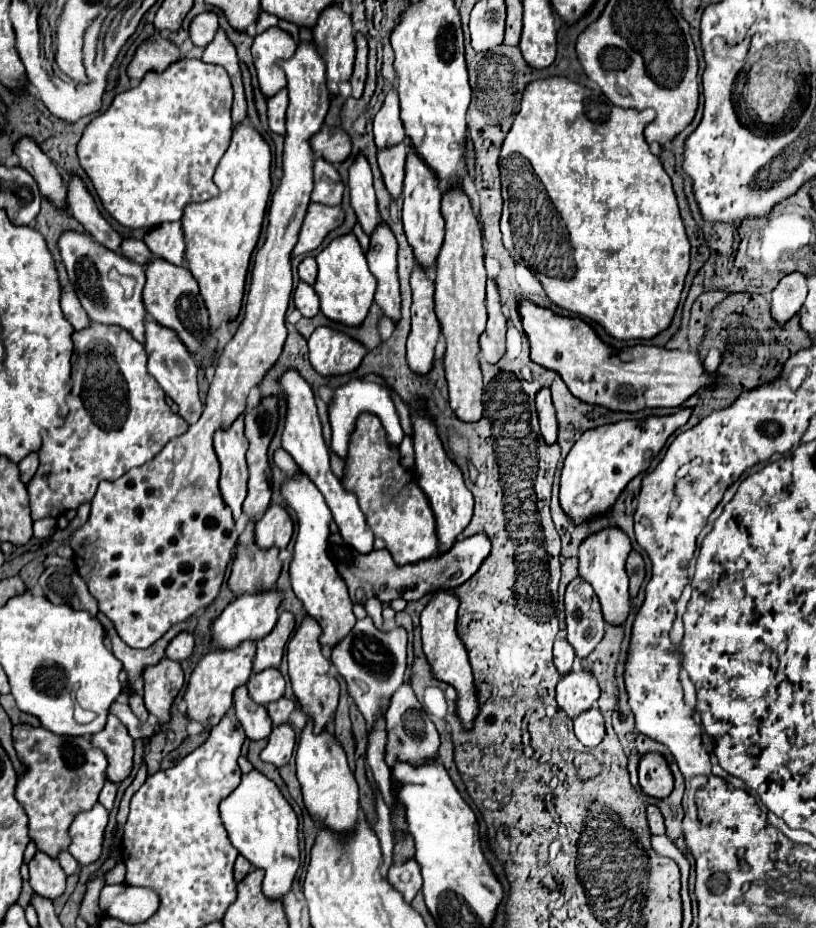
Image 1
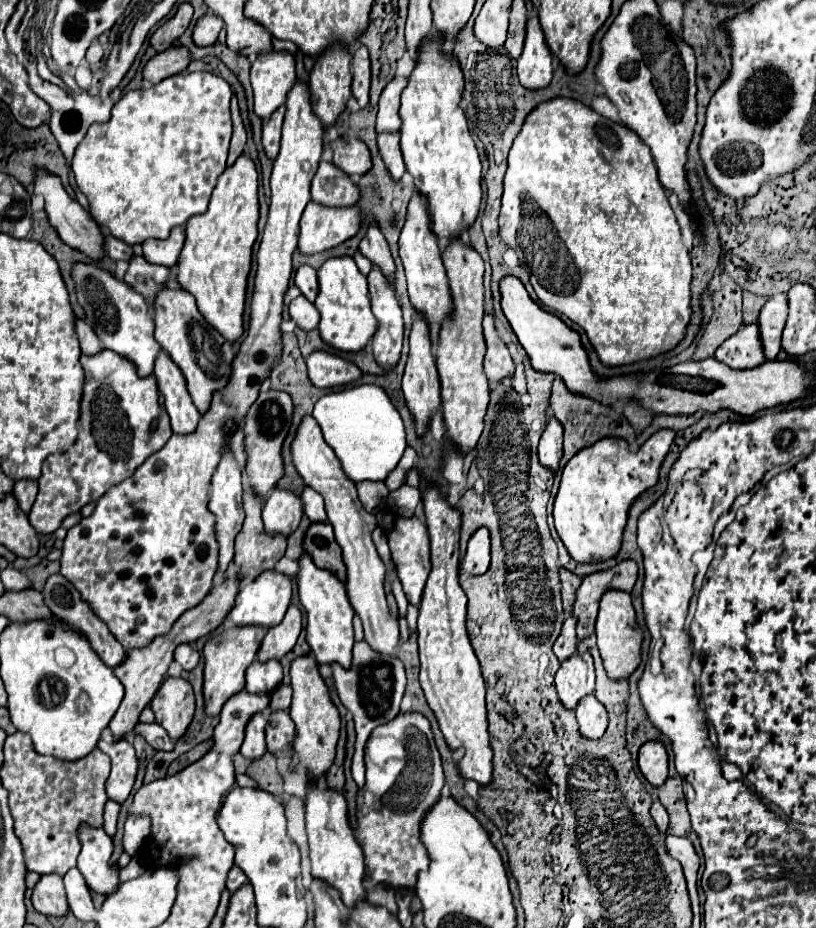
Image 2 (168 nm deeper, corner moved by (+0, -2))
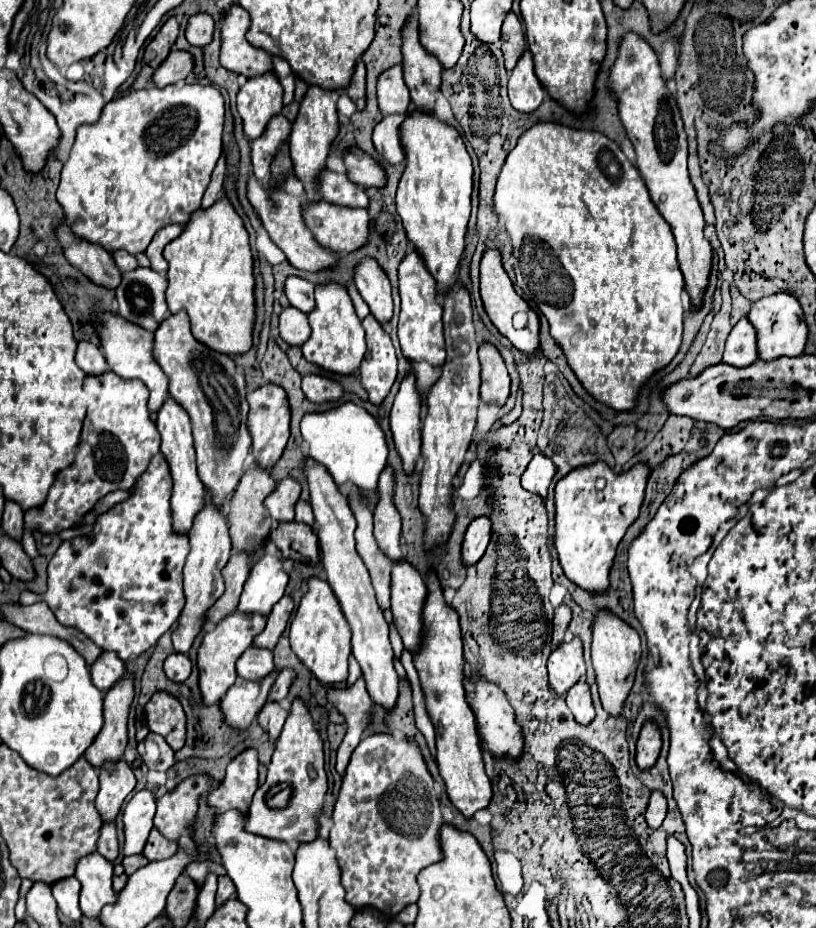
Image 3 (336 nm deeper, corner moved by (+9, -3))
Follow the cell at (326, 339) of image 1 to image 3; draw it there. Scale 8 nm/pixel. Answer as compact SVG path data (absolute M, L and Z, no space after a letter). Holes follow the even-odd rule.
M307 373L307 375L303 375L303 393L307 395L309 401L323 403L323 401L339 399L343 395L343 387L339 385L339 381L335 381L331 377Z

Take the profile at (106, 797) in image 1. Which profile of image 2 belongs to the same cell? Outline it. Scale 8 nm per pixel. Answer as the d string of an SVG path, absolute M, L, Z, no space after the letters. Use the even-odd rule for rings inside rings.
M110 800L110 802L106 804L106 810L104 810L104 832L106 832L110 838L114 838L114 834L116 834L118 812L120 812L120 806Z

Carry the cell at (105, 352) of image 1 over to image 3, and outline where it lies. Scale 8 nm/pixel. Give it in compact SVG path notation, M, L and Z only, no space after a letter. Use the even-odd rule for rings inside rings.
M109 371L109 373L105 373L105 377L85 375L83 389L89 395L89 407L87 407L87 417L83 421L75 461L73 461L73 465L69 465L67 469L57 473L45 503L25 511L25 529L29 529L29 531L59 533L63 529L73 527L75 523L81 521L81 517L87 511L93 509L97 499L105 497L109 491L115 491L115 489L129 491L135 485L137 477L147 469L149 459L159 451L159 433L157 433L155 423L151 421L151 413L147 409L147 389L141 381L121 379Z

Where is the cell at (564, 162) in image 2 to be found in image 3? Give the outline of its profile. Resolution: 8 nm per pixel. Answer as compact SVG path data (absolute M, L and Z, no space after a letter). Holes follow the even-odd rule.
M541 121L539 125L533 125L527 129L519 139L515 149L505 159L505 165L497 179L497 189L493 197L493 211L499 219L505 221L505 231L509 233L511 245L513 245L513 257L517 263L513 265L517 275L517 285L521 291L535 303L535 307L549 319L551 335L553 339L563 347L567 361L571 369L575 371L577 379L583 383L583 387L601 403L617 409L627 411L633 409L633 401L639 393L639 387L661 367L671 363L675 353L681 345L681 333L683 333L683 273L679 269L675 241L669 223L659 215L657 207L653 205L645 183L641 181L641 175L637 167L625 157L621 147L605 137L599 131L579 131L565 127L561 123L549 123Z

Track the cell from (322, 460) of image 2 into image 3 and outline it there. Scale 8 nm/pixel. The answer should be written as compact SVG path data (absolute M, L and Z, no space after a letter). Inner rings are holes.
M307 457L303 463L303 473L307 477L309 495L311 495L309 501L311 501L315 519L321 525L319 533L317 533L319 547L321 547L321 563L327 571L327 581L343 609L343 615L347 617L347 621L351 625L353 655L361 665L361 671L365 675L367 689L369 689L369 695L373 697L373 701L377 701L385 709L391 709L397 701L399 677L393 667L393 649L391 649L391 641L389 641L387 621L383 617L381 607L375 601L369 571L355 549L355 535L353 535L355 527L357 527L355 517L349 509L347 497L339 491L339 485L333 481L333 477L329 477L329 473L325 473L325 469L321 469L321 465L317 465L315 461L309 461L309 457Z

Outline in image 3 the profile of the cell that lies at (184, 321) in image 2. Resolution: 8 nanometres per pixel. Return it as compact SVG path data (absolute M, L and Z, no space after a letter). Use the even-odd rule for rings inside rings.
M183 309L179 313L169 313L165 321L161 321L161 327L155 329L153 355L169 377L169 393L191 417L199 477L211 491L213 503L223 505L235 491L239 473L251 449L251 437L247 433L249 405L245 399L245 377L229 355L211 351L193 337L189 317Z

